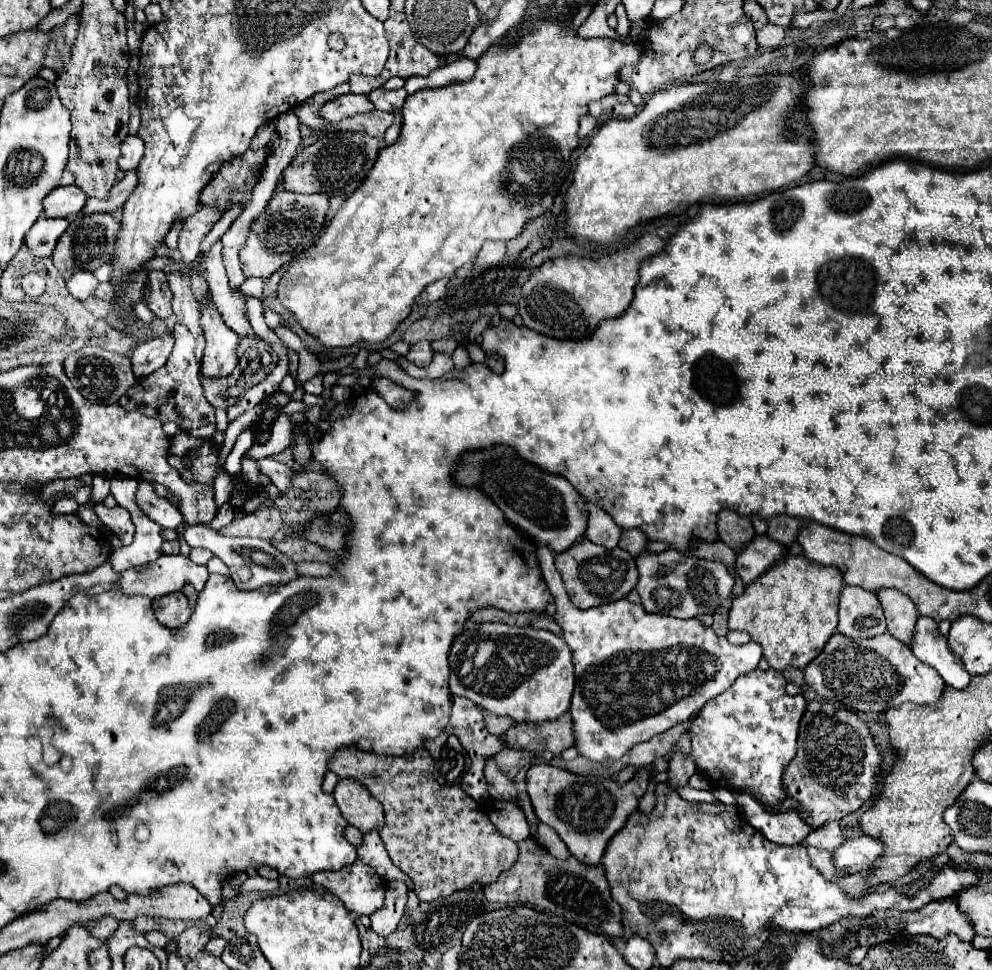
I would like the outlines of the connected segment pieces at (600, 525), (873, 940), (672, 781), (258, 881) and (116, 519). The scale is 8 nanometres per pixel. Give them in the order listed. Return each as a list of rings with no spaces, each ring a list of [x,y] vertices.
[[[586,501],[586,507],[588,507],[588,511],[590,511],[588,529],[586,529],[586,539],[594,541],[596,545],[604,545],[606,549],[618,547],[622,529],[620,529],[620,527],[614,523],[614,519],[610,519],[610,515],[606,515],[596,503]]]
[[[950,895],[950,897],[940,899],[940,901],[930,901],[920,911],[914,911],[914,913],[900,913],[900,911],[894,911],[894,909],[878,911],[872,917],[862,919],[862,927],[858,929],[858,939],[860,939],[860,945],[872,947],[872,945],[878,945],[880,941],[890,941],[890,939],[900,937],[900,935],[924,935],[924,933],[934,935],[936,939],[942,939],[942,935],[954,933],[962,941],[972,941],[972,937],[976,935],[974,927],[966,919],[966,915],[962,915],[956,897]]]
[[[674,751],[674,757],[670,761],[670,767],[668,767],[668,785],[678,789],[678,787],[684,787],[688,785],[688,779],[696,773],[696,765],[690,757],[684,757],[680,755],[678,751]]]
[[[255,875],[248,877],[247,880],[241,885],[240,893],[246,893],[251,891],[258,892],[272,892],[279,886],[278,880],[271,880]]]
[[[96,505],[96,515],[102,519],[102,523],[106,527],[110,527],[118,535],[118,539],[122,541],[122,545],[130,545],[132,543],[134,523],[130,519],[130,513],[124,507],[108,509],[104,505]]]

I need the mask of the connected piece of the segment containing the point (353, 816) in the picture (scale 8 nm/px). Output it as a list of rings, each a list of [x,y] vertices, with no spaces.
[[[340,779],[332,795],[342,811],[342,817],[360,833],[382,829],[384,809],[362,783],[354,779]]]

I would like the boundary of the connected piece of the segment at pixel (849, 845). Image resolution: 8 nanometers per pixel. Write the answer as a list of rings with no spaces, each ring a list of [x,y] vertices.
[[[862,835],[844,841],[832,853],[832,863],[836,867],[836,873],[844,877],[844,875],[866,871],[880,853],[882,853],[882,843],[878,843],[878,839],[870,839]]]

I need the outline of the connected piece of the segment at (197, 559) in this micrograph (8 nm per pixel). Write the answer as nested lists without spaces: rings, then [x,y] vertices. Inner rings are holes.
[[[192,548],[189,555],[190,560],[198,565],[206,565],[212,557],[212,552],[204,548]]]

